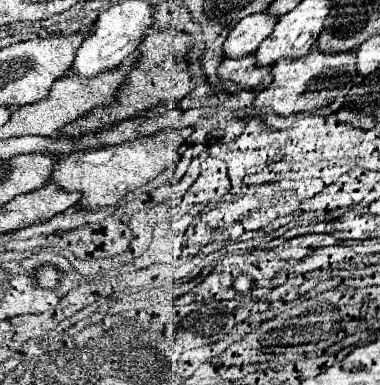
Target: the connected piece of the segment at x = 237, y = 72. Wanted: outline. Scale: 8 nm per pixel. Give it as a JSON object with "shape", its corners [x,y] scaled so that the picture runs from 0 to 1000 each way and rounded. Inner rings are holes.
{"shape":[[[645,145],[634,156],[603,156],[603,151],[587,156],[587,166],[576,171],[576,192],[587,203],[608,203],[645,234],[661,229],[666,239],[697,234],[713,213],[713,177],[671,171],[666,145]]]}

